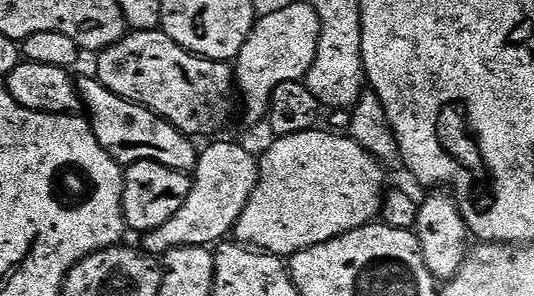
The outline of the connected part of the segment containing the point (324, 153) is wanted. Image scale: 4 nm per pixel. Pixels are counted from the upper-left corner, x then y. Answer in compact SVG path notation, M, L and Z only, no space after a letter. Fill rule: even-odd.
M317 128L315 130L307 130L306 132L298 132L294 136L276 138L269 144L268 151L264 155L262 153L259 155L260 175L256 181L256 187L246 204L246 208L242 208L242 216L238 216L238 220L236 221L234 238L237 243L249 248L255 248L261 252L291 256L302 252L306 248L314 248L314 244L326 244L326 240L334 240L346 232L375 223L381 217L386 195L386 187L384 188L385 167L377 162L376 159L372 158L370 152L363 150L352 138L345 136L343 133L340 133L341 135L331 134L330 131L324 129Z

